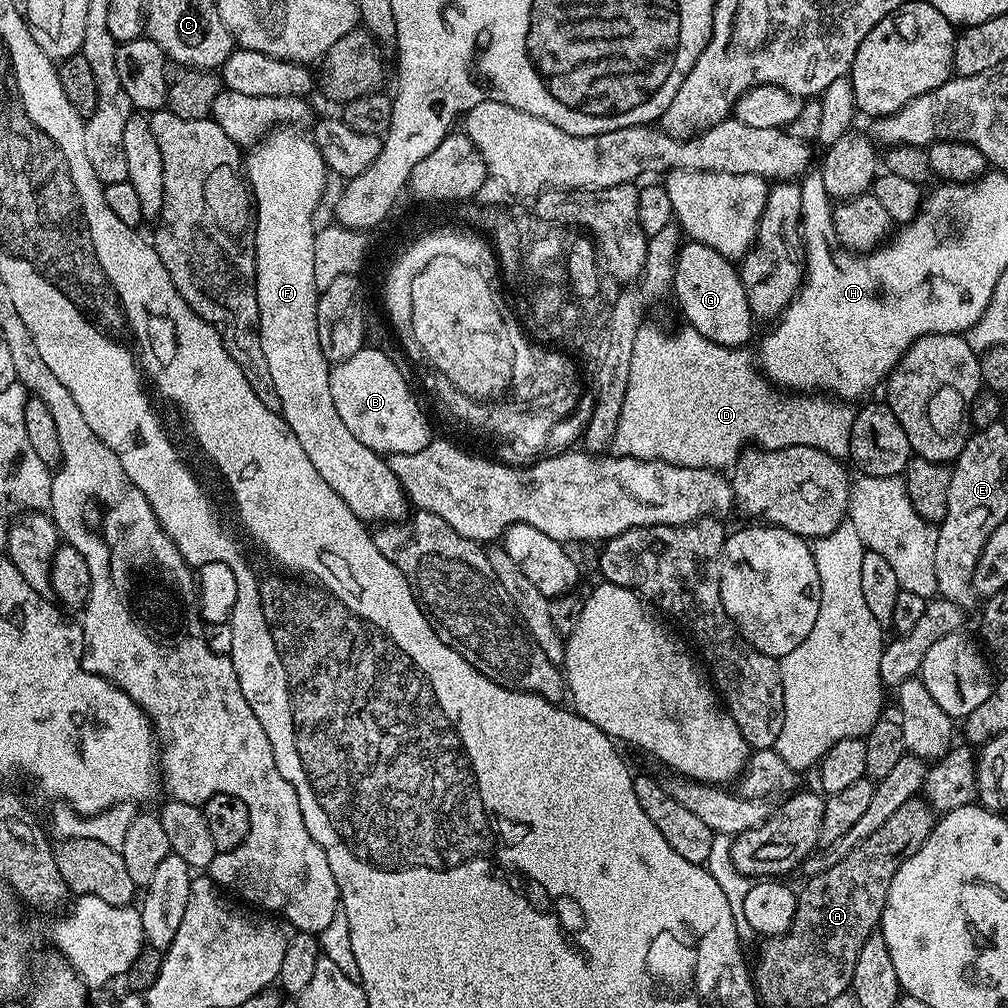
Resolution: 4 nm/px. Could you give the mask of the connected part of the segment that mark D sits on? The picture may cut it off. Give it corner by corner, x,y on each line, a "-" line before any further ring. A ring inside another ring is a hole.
646,322
638,330
638,338
634,338
634,354
630,358
630,386
626,386
626,402
622,402
622,414
618,418
618,430
614,441
615,451
619,455
633,456
639,460
661,460
667,464
677,464
687,468
715,468
717,470
731,469
739,460
747,442
770,450
790,446
814,446
839,461
843,461
848,456
850,430
854,426
854,418
857,413
857,409
851,403
839,398
829,398
824,394
781,394
769,383
763,371
754,363
753,353
751,356
747,347
727,348
718,342
710,342
710,338
698,334
698,330
694,330
690,326
683,327
677,332
663,332
662,329
655,328
652,322

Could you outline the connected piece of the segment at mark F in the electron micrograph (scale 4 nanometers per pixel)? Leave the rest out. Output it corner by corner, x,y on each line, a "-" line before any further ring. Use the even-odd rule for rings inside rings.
281,126
269,132
261,143
247,149
246,159
242,164
242,171
248,181
250,195
254,201
256,293
258,294
258,318
260,319
262,354
266,354
266,367
270,370
270,378
274,378
274,390
280,399
279,413
283,416
286,426
290,426
290,430
294,430
294,434
298,438
298,446
302,446
302,450
306,450
306,458
310,458
310,463
314,465
314,470
318,470
318,474
322,474
322,479
330,485
330,490
334,490
334,494
338,494
338,498
342,498
342,502
346,502
346,506
350,506
350,510
354,510
354,514
360,520
365,522
371,522
371,520
380,520
376,522
399,522
409,515
410,505
408,497
404,495
402,486
398,482
398,478
394,478
394,470
390,470
385,457
381,456
379,452
370,450
370,446
362,446
362,442
358,442
358,438
354,438
354,434
350,434
350,430
346,430
342,418
338,418
338,410
334,410
334,394
330,394
330,378
328,377
330,363
323,356
322,348
318,342
318,306
316,305
318,289
314,280
314,242
317,229
312,228
314,213
320,207
330,170
324,165
322,154
316,149
311,139
307,135
299,136
296,132
299,131
288,126

